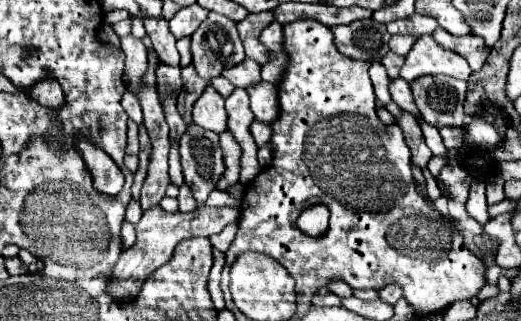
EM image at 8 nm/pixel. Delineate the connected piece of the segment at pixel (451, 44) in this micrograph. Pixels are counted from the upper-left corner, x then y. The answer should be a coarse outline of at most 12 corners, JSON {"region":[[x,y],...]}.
{"region":[[438,27],[432,37],[482,69],[488,47],[476,35],[456,37]]}

